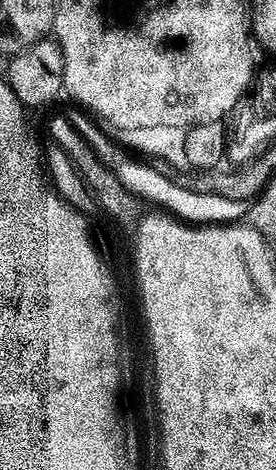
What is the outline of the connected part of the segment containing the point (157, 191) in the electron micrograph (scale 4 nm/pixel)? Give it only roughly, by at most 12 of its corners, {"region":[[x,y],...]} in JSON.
{"region":[[111,142],[105,166],[130,194],[192,225],[232,224],[250,204],[187,191]]}

